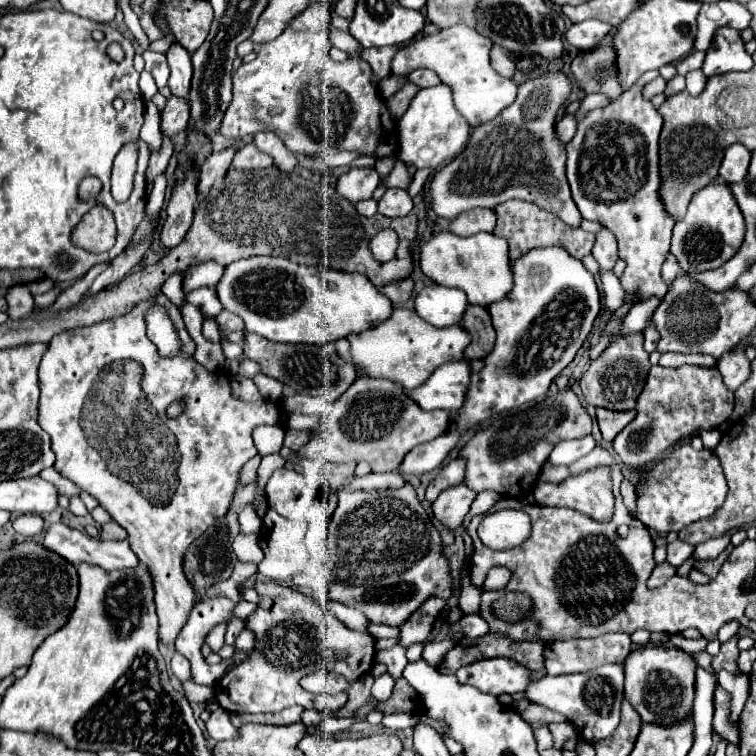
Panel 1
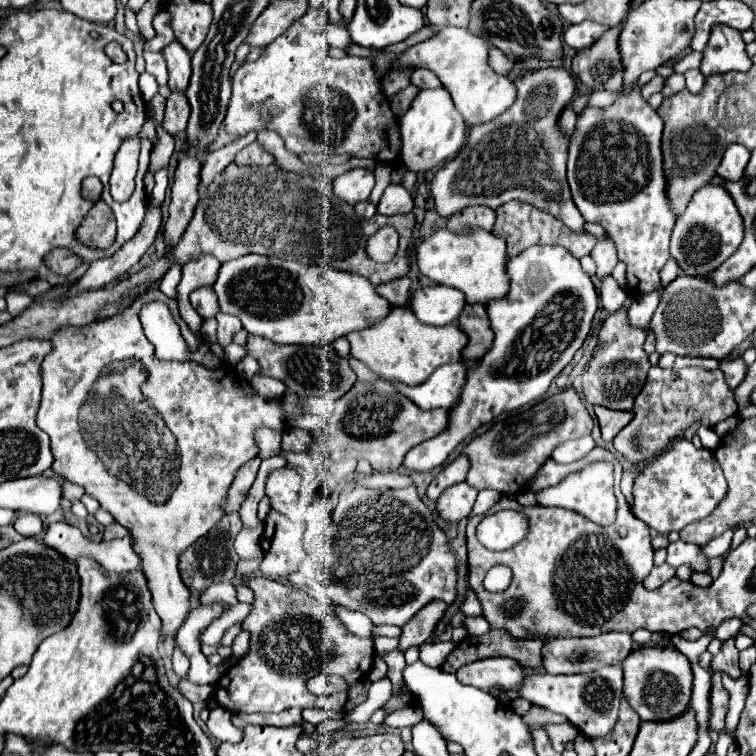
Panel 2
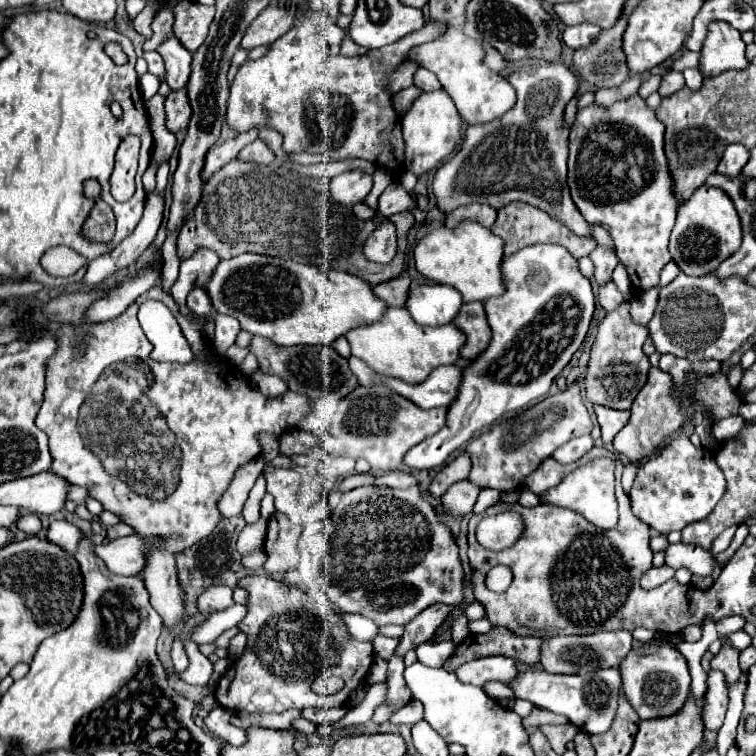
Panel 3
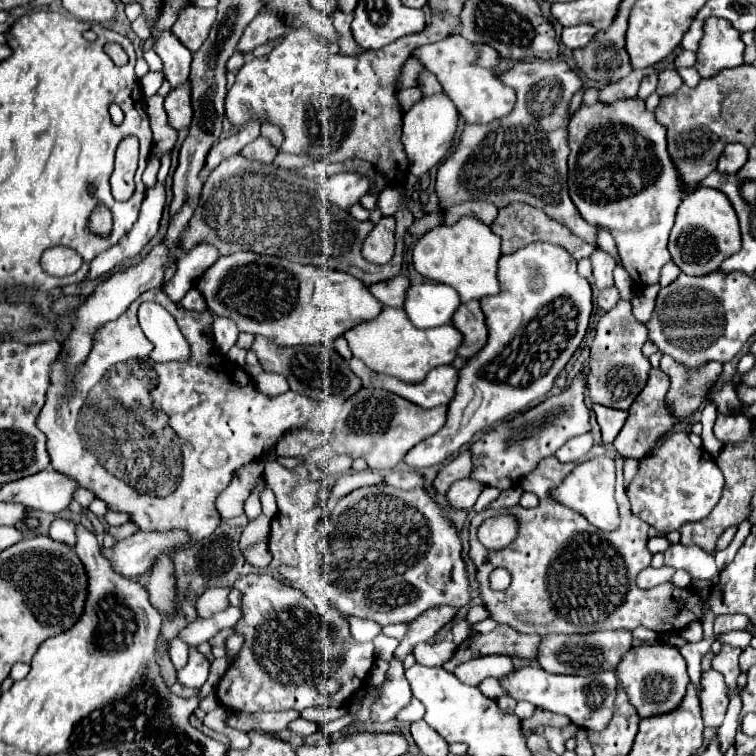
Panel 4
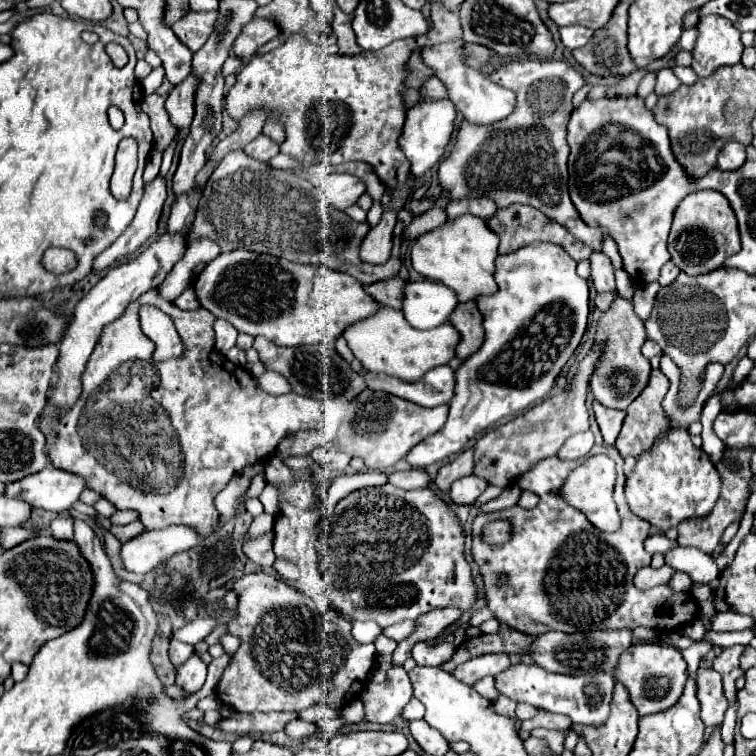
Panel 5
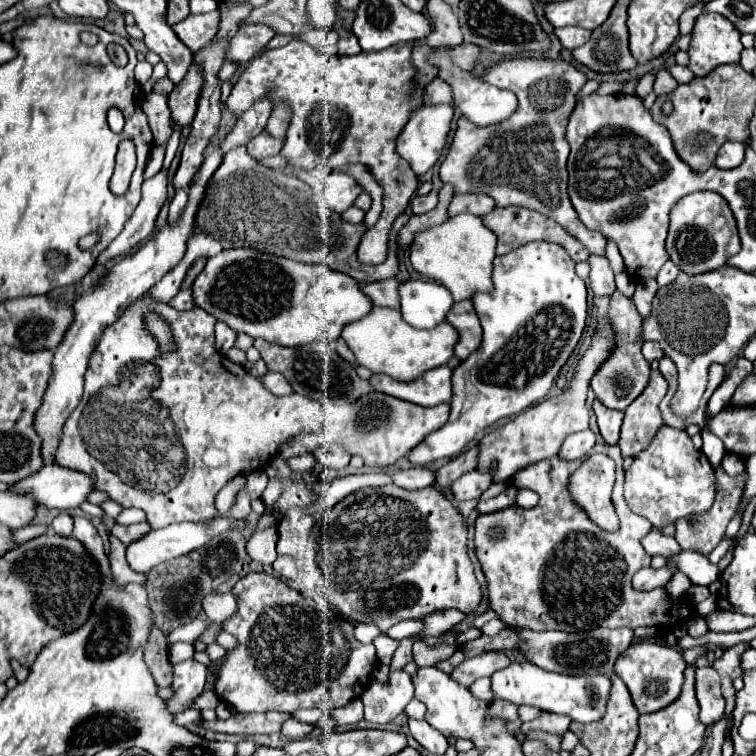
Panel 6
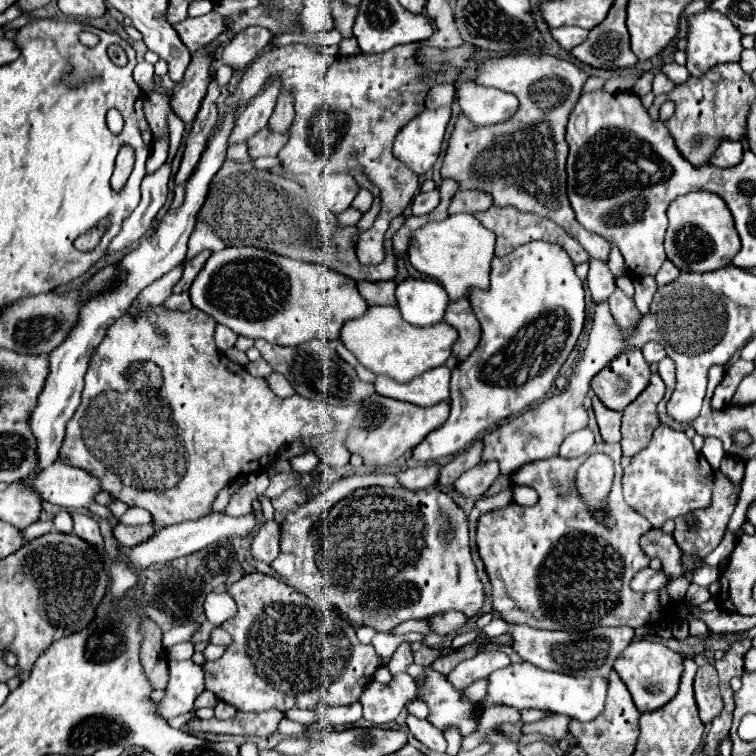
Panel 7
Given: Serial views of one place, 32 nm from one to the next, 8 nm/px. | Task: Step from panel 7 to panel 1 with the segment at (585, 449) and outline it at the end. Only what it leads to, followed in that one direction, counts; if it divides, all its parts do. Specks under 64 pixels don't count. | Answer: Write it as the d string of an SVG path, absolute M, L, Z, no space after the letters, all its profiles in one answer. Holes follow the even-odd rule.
M582 436L576 440L564 440L552 448L552 452L548 456L548 464L568 466L568 464L576 462L578 458L586 456L594 446L596 446L596 442L592 436Z

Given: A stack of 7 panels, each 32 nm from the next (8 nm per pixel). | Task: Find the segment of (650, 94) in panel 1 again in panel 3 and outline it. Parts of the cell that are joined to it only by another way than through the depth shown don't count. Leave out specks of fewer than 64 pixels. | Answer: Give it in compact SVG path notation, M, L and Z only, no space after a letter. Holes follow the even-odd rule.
M652 74L652 78L650 78L650 80L642 82L642 86L640 86L638 94L640 94L642 98L648 98L652 92L656 92L656 90L660 88L660 82L662 82L662 78L660 78L658 74Z

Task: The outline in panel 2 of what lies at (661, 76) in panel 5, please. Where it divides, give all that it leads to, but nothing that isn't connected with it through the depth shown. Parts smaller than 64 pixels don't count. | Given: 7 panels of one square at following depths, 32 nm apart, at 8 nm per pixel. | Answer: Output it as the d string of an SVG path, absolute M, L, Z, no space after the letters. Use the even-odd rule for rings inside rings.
M672 74L670 78L666 78L666 86L662 90L664 96L674 96L680 90L684 90L684 76L682 74Z

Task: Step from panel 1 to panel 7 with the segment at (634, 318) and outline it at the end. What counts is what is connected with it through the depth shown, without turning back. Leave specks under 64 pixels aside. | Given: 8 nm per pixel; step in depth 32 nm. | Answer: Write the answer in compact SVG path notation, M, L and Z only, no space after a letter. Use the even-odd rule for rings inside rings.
M645 276L633 281L635 293L633 300L642 315L648 314L658 285L653 276Z

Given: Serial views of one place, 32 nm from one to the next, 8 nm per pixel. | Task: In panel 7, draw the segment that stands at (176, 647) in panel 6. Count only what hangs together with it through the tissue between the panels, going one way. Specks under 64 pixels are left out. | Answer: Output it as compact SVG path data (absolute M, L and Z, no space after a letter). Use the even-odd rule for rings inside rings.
M192 642L174 644L174 646L168 650L168 658L170 658L170 660L186 660L186 658L192 658L192 654L194 654Z

